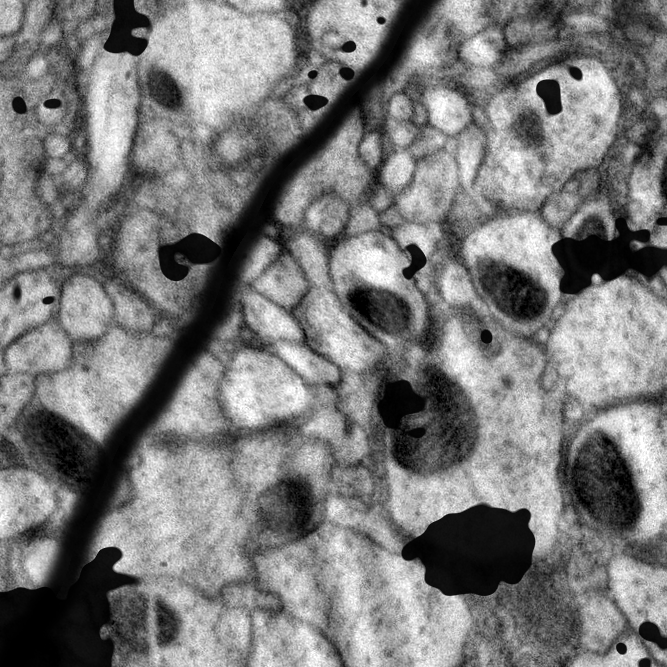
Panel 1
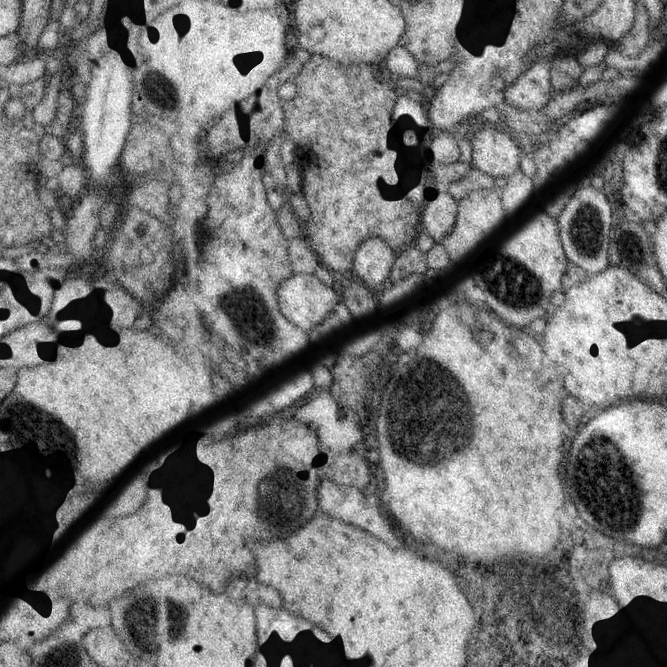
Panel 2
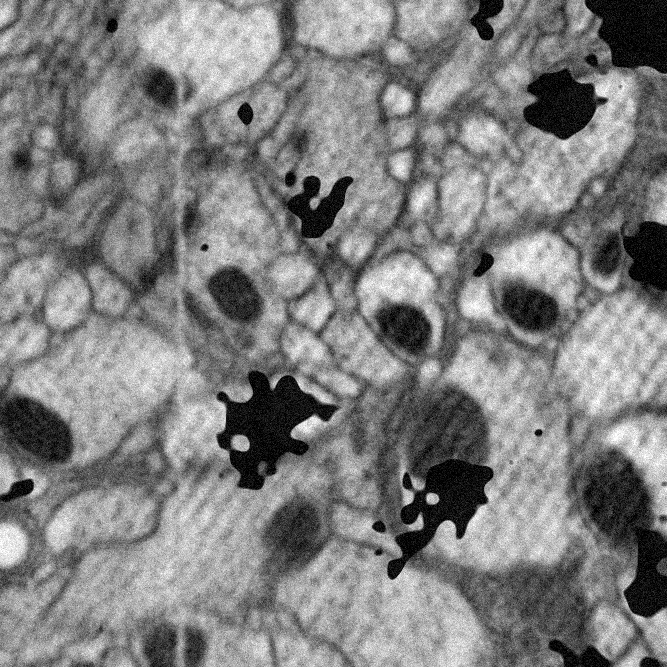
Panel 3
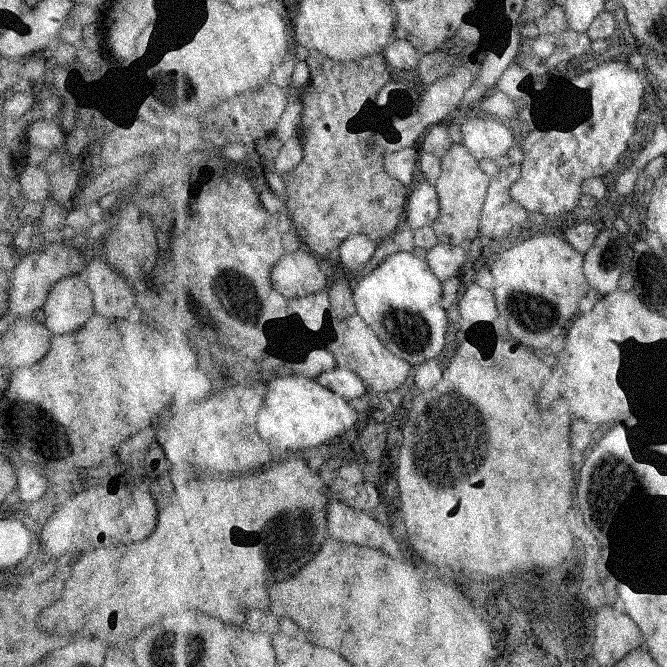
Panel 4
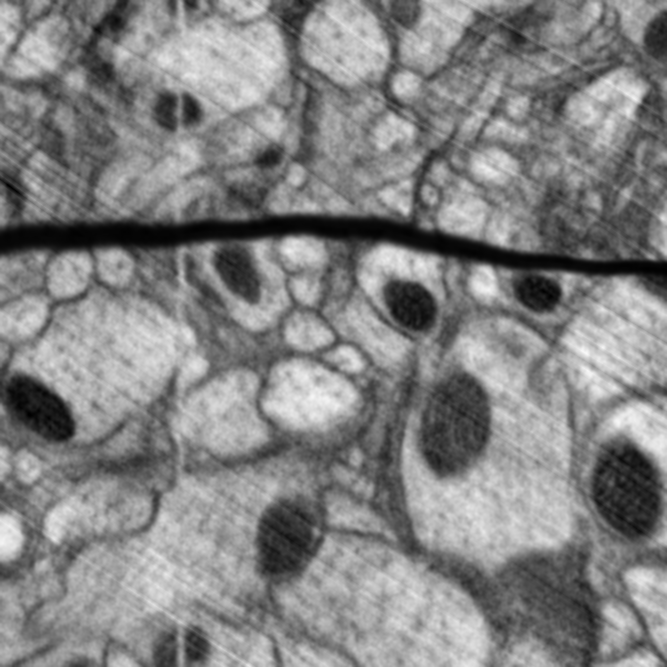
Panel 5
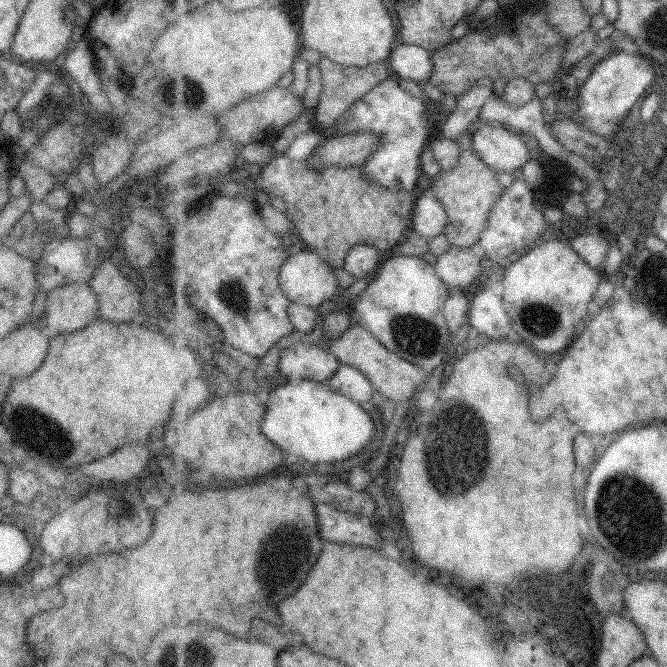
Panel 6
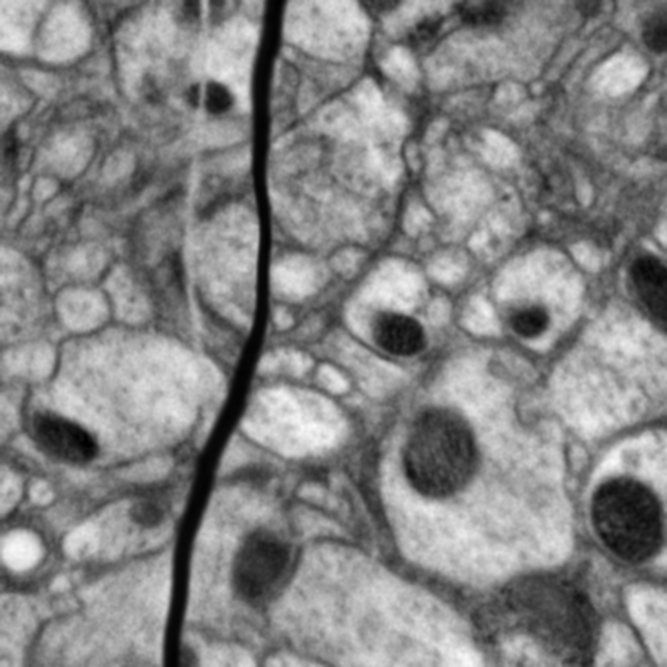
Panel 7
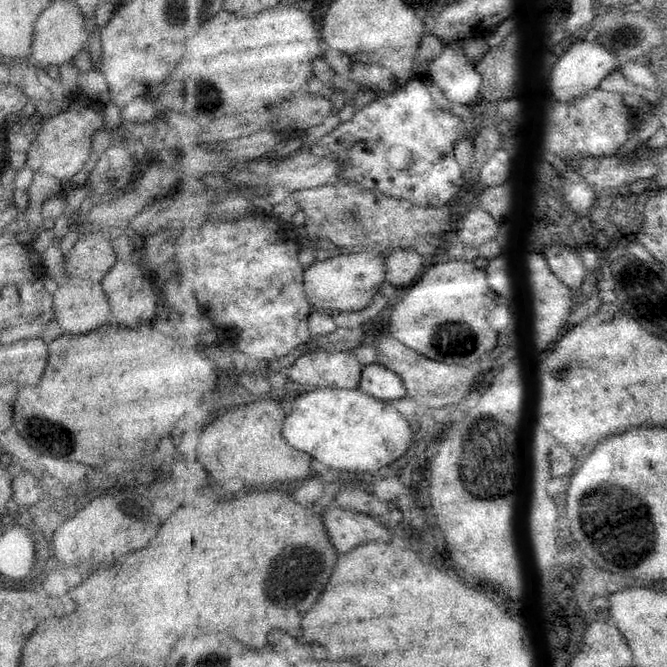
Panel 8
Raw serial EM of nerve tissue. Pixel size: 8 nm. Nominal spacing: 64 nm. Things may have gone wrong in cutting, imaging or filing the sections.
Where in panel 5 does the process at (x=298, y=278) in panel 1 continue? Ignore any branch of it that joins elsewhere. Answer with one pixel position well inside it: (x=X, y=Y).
(x=310, y=291)

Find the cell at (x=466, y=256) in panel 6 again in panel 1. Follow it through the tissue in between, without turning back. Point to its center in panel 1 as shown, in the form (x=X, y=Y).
(x=412, y=238)

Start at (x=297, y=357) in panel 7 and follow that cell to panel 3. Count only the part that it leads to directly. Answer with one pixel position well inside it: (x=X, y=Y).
(x=301, y=346)

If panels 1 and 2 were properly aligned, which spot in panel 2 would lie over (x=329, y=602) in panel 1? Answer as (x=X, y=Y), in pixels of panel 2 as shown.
(x=330, y=595)

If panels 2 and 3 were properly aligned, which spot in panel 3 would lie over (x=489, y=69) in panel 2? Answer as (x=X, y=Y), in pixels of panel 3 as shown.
(x=475, y=51)

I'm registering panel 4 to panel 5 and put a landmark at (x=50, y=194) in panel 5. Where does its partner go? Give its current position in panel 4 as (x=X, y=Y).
(x=51, y=160)

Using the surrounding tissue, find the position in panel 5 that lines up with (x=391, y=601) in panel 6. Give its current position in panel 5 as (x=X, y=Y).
(x=391, y=592)

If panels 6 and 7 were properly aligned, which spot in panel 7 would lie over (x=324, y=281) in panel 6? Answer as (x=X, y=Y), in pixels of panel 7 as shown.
(x=306, y=278)

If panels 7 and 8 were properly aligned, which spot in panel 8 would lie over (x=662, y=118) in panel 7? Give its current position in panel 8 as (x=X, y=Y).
(x=627, y=119)

